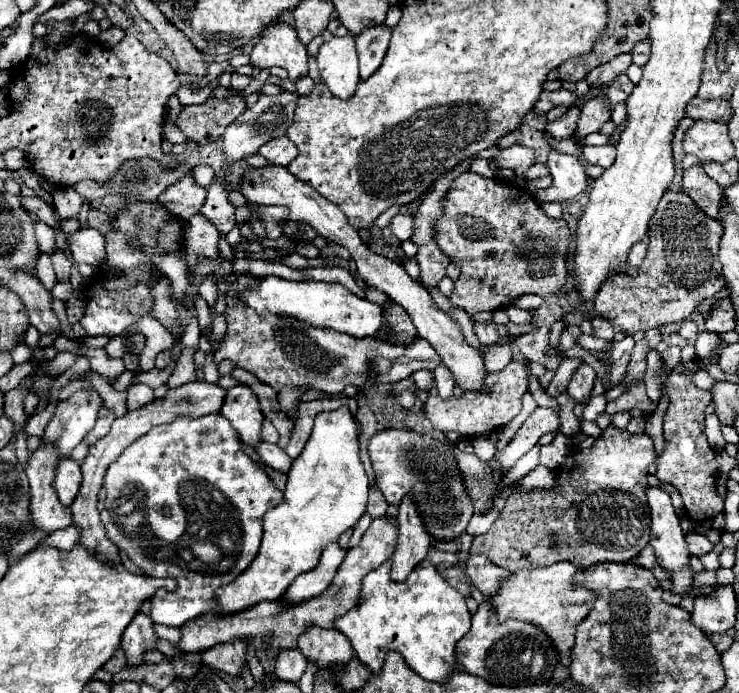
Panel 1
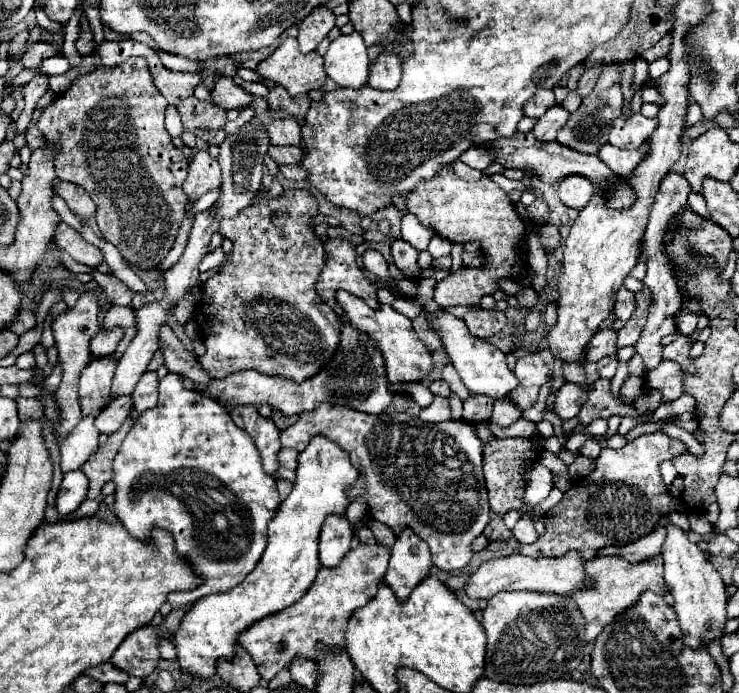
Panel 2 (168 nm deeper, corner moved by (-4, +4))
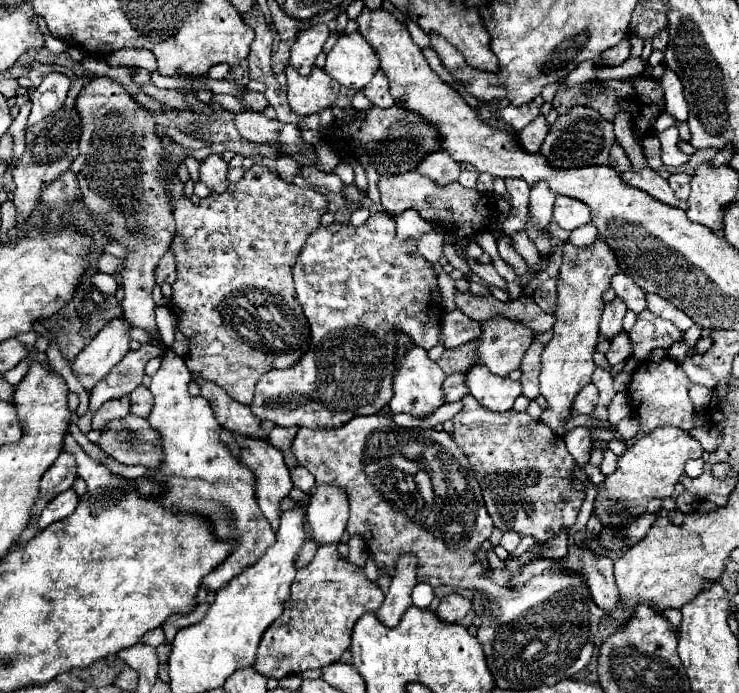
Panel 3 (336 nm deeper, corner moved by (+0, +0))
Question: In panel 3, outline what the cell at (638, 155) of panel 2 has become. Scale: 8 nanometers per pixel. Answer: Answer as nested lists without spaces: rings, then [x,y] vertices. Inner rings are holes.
[[[650,166],[642,168],[642,170],[626,170],[626,172],[620,172],[620,178],[626,182],[626,184],[632,184],[634,188],[638,190],[644,190],[646,194],[650,194],[652,198],[664,202],[664,204],[670,204],[670,206],[676,206],[676,208],[682,208],[686,210],[688,204],[684,200],[678,200],[670,188],[670,184],[656,172],[652,170]]]

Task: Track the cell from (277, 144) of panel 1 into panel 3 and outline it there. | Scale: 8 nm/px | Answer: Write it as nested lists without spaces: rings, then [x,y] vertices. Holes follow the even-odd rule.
[[[278,156],[276,158],[276,172],[282,180],[290,182],[300,170],[300,164],[296,164],[296,160],[292,160],[292,156]]]

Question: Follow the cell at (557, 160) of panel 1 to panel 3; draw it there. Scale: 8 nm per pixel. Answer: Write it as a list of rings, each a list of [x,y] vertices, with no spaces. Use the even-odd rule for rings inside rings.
[[[556,196],[554,220],[564,230],[574,230],[590,222],[590,208],[580,200],[572,200],[568,196]]]

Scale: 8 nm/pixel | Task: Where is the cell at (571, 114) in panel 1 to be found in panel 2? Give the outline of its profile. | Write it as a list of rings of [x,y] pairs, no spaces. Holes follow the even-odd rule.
[[[552,106],[552,108],[548,108],[548,112],[542,118],[536,120],[532,134],[540,142],[552,142],[552,140],[556,140],[556,132],[566,124],[568,116],[570,116],[570,112],[564,110],[562,106]]]

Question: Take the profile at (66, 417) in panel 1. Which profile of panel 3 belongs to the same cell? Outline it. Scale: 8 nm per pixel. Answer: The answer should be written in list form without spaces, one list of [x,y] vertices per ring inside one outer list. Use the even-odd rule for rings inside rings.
[[[112,320],[102,328],[94,340],[76,356],[72,362],[72,372],[86,390],[92,390],[98,380],[102,380],[130,350],[128,324],[124,320]]]

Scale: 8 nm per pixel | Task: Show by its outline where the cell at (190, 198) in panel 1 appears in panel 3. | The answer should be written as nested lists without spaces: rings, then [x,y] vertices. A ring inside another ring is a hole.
[[[212,154],[200,162],[200,172],[198,172],[198,182],[206,184],[212,192],[224,192],[226,186],[226,172],[228,164],[222,160],[222,156]]]

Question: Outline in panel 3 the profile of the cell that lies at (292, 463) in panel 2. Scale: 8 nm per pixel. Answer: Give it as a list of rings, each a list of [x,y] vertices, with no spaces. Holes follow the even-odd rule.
[[[294,466],[294,468],[290,468],[290,476],[292,476],[294,486],[298,486],[302,492],[312,492],[312,488],[316,486],[316,484],[314,484],[314,476],[312,476],[304,466]]]

